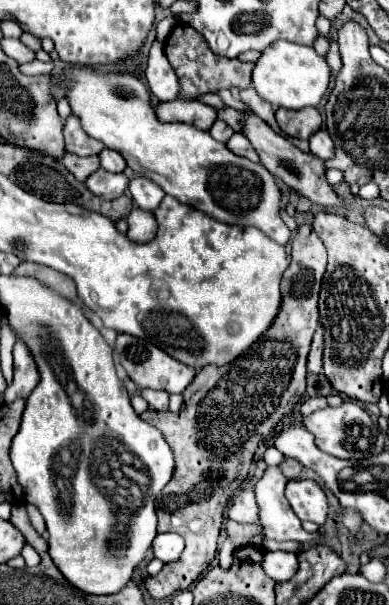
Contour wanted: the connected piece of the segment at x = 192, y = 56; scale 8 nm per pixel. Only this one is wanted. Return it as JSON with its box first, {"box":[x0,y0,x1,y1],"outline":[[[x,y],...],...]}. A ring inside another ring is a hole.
{"box":[165,22,255,98],"outline":[[[177,22],[169,38],[165,40],[165,56],[179,76],[183,98],[195,98],[199,94],[215,92],[219,88],[231,88],[231,86],[247,88],[251,84],[251,70],[255,66],[253,62],[239,62],[225,56],[215,56],[205,44],[203,36],[185,22]]]}

